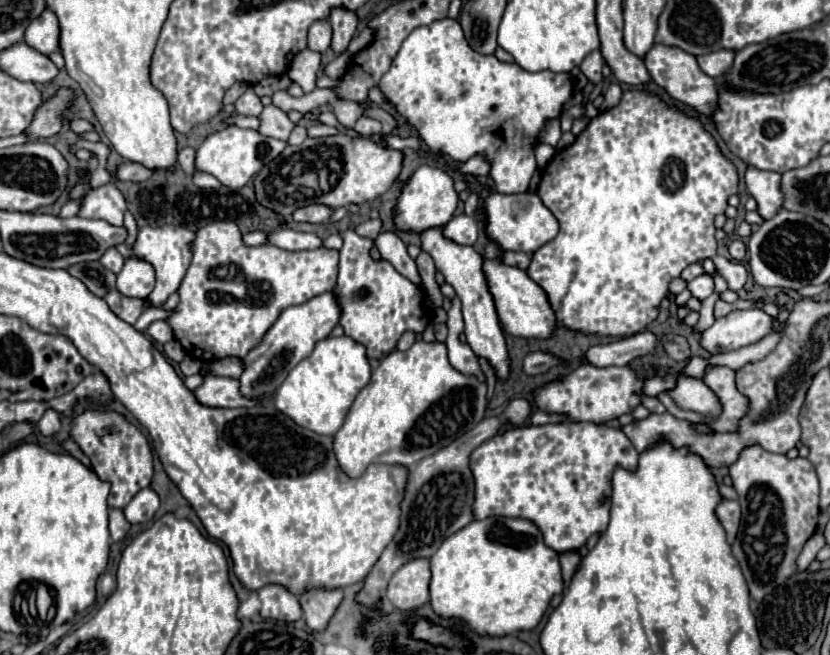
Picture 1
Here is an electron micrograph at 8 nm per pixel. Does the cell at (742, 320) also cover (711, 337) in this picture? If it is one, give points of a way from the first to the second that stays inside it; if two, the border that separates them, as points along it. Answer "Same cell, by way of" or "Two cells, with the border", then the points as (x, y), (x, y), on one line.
Same cell, by way of (726, 327)

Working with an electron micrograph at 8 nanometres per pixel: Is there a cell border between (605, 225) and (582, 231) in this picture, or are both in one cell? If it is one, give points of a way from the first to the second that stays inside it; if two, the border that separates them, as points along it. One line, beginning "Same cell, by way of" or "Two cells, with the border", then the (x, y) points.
Same cell, by way of (593, 226)

